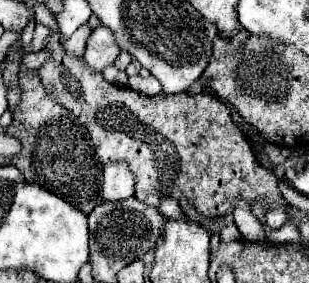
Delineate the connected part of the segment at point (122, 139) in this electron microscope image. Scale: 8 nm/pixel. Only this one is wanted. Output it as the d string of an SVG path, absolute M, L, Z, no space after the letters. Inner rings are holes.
M51 34L47 40L47 48L51 50L51 58L41 66L41 82L53 98L71 110L79 122L89 132L93 150L103 164L111 162L127 162L131 172L135 174L135 198L139 198L147 206L159 206L159 202L167 196L185 196L197 214L201 216L229 216L233 214L235 202L239 198L247 200L251 206L255 200L265 200L265 210L271 206L279 206L279 202L287 202L279 188L273 172L257 164L257 158L239 130L239 126L231 120L231 110L215 96L201 92L197 96L191 94L173 94L167 96L159 92L157 96L145 96L131 88L119 88L109 84L99 72L93 72L83 58L69 56L63 48L65 38L61 34Z

